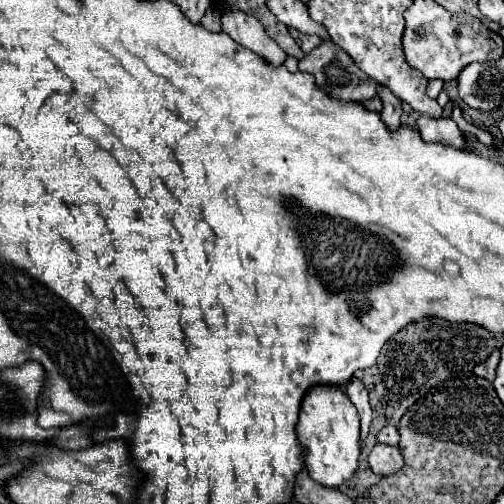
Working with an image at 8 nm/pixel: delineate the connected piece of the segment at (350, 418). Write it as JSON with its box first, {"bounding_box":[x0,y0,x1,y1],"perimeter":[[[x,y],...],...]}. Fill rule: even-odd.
{"bounding_box":[296,385,360,487],"perimeter":[[[318,385],[306,391],[300,405],[296,439],[304,449],[304,465],[310,477],[320,485],[338,487],[354,477],[360,455],[360,419],[342,387]]]}

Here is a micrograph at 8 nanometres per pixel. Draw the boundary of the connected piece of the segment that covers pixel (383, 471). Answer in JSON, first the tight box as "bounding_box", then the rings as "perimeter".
{"bounding_box":[368,443,404,477],"perimeter":[[[386,443],[374,445],[372,453],[368,455],[368,463],[370,463],[372,471],[382,475],[382,477],[396,473],[396,469],[402,469],[402,465],[404,465],[398,447],[392,447],[392,445],[386,445]]]}

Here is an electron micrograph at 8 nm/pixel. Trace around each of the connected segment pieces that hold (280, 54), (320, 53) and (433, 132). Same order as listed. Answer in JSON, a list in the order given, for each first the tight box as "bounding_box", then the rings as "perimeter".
[{"bounding_box":[222,9,286,65],"perimeter":[[[224,9],[222,31],[228,33],[238,45],[248,47],[250,51],[264,57],[272,65],[282,65],[286,59],[286,53],[280,49],[280,45],[274,39],[270,39],[264,25],[252,15]]]},{"bounding_box":[298,41,378,103],"perimeter":[[[322,41],[316,49],[312,49],[304,59],[300,59],[298,69],[306,71],[306,73],[312,73],[316,77],[316,85],[320,89],[324,89],[330,95],[340,97],[340,99],[362,103],[366,99],[374,97],[376,89],[378,89],[378,83],[372,77],[368,77],[366,73],[362,73],[360,69],[356,69],[356,63],[350,59],[350,55],[344,53],[344,49],[340,49],[332,41]]]},{"bounding_box":[416,115,466,149],"perimeter":[[[420,115],[416,127],[426,143],[442,143],[456,149],[466,149],[466,137],[450,117],[432,119],[428,115]]]}]

